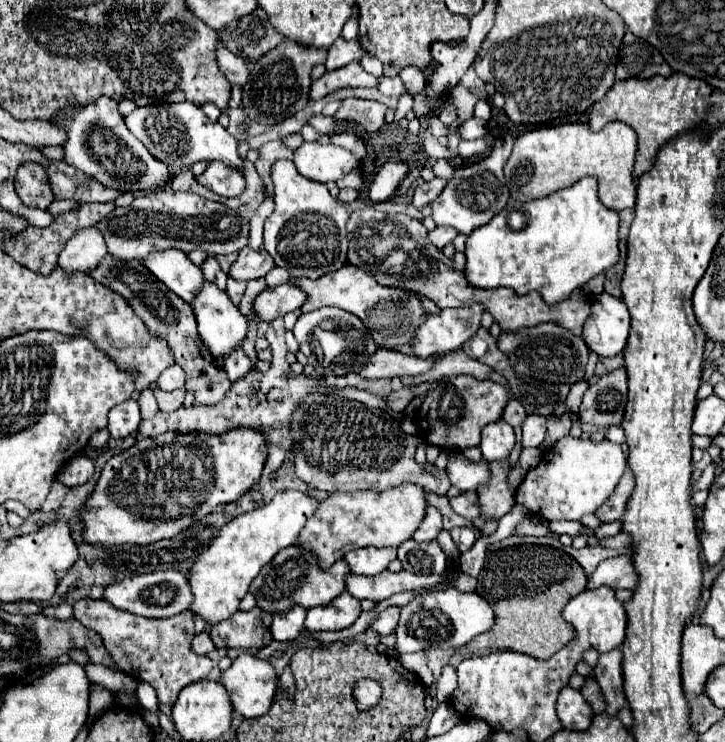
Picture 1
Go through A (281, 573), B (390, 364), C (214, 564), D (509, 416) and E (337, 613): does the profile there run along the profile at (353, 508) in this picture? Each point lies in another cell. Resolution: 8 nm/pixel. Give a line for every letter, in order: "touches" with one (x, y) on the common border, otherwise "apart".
A: touches (315, 558)
B: apart
C: touches (305, 522)
D: apart
E: apart

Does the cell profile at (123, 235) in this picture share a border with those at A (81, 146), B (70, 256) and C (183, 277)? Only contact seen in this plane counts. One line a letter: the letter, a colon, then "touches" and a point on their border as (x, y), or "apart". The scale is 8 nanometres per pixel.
A: touches (150, 190)
B: touches (104, 238)
C: touches (164, 249)

